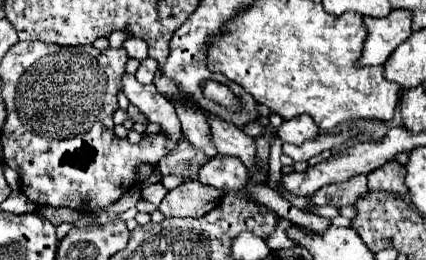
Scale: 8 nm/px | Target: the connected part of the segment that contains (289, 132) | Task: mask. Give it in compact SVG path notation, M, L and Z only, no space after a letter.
M300 114L298 118L290 118L280 124L278 136L282 142L302 144L304 140L314 140L318 136L318 126L308 114Z

